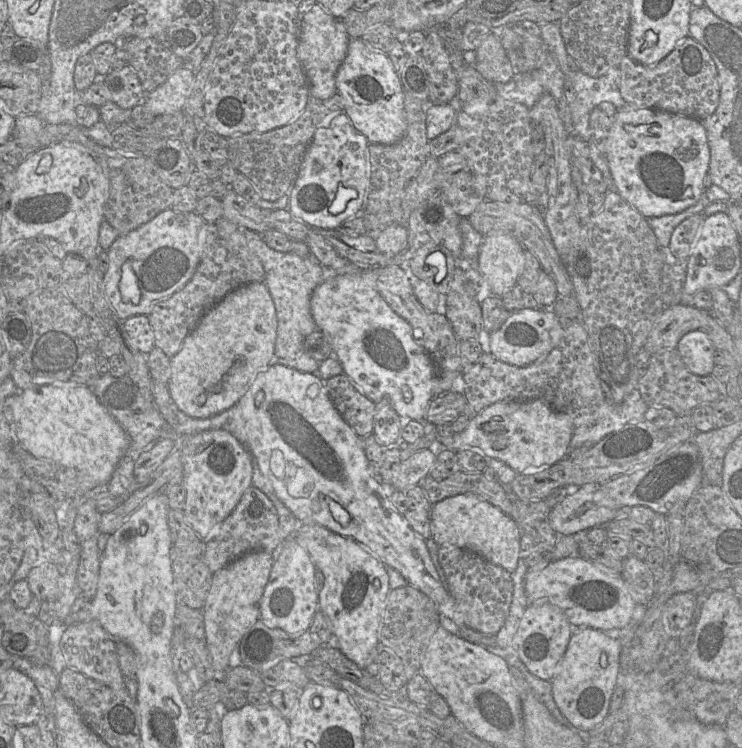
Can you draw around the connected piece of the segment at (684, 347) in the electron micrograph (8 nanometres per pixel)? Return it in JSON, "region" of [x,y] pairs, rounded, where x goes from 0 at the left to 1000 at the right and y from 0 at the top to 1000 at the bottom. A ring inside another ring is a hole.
{"region":[[[929,443],[918,451],[911,467],[931,499],[941,503],[958,501],[964,489],[964,465],[949,443]]]}

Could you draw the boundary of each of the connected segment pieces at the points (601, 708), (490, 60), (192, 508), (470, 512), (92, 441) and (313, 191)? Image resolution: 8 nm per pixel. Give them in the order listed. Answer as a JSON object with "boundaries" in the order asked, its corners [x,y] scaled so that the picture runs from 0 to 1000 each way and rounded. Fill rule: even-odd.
{"boundaries":[[[[779,838],[743,912],[745,934],[761,961],[782,979],[794,979],[811,967],[821,952],[822,934],[834,913],[838,857],[814,844]]],[[[660,41],[640,67],[639,91],[662,111],[683,111],[694,99],[677,63],[671,41]]],[[[279,575],[249,583],[243,600],[248,632],[249,675],[247,687],[268,718],[276,719],[292,701],[315,682],[330,655],[338,650],[340,614],[330,595],[305,575]]],[[[625,659],[584,674],[580,689],[581,718],[590,730],[611,729],[636,737],[686,766],[697,759],[704,711],[695,698],[671,678],[646,663]]],[[[101,511],[26,521],[19,533],[18,567],[26,592],[49,614],[70,616],[81,624],[105,630],[106,660],[127,652],[140,652],[174,594],[171,579],[135,539],[124,519]]],[[[464,147],[429,164],[389,255],[388,282],[419,303],[442,307],[487,286],[496,246],[496,193]]]]}

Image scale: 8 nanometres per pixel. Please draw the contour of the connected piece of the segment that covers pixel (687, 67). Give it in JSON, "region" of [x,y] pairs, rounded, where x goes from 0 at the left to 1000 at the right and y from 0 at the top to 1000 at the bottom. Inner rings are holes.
{"region":[[[929,47],[885,86],[868,87],[842,74],[834,94],[836,124],[846,140],[926,154],[941,160],[950,160],[968,143],[970,128],[965,87],[947,60]]]}

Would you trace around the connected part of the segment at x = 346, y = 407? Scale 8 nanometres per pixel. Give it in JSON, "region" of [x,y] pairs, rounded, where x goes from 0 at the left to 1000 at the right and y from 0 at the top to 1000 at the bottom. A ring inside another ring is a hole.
{"region":[[[462,499],[437,512],[450,544],[476,576],[487,586],[500,580],[505,539]]]}

